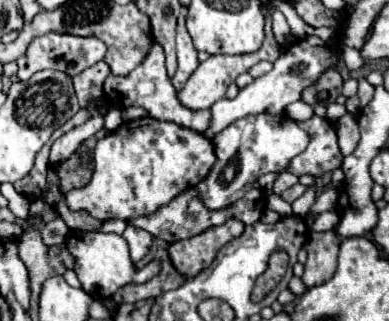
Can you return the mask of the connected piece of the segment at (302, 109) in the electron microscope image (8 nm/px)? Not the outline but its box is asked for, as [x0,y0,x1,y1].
[286,100,314,122]

